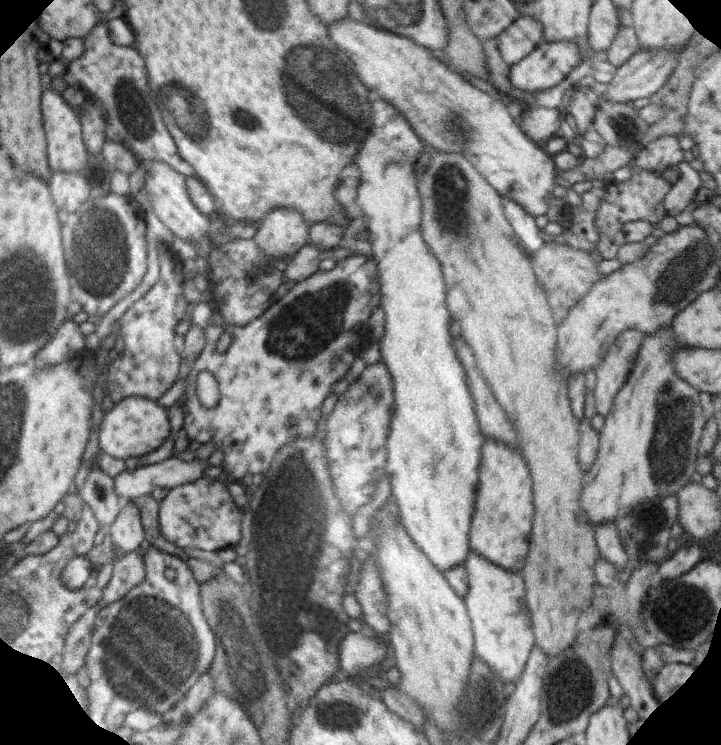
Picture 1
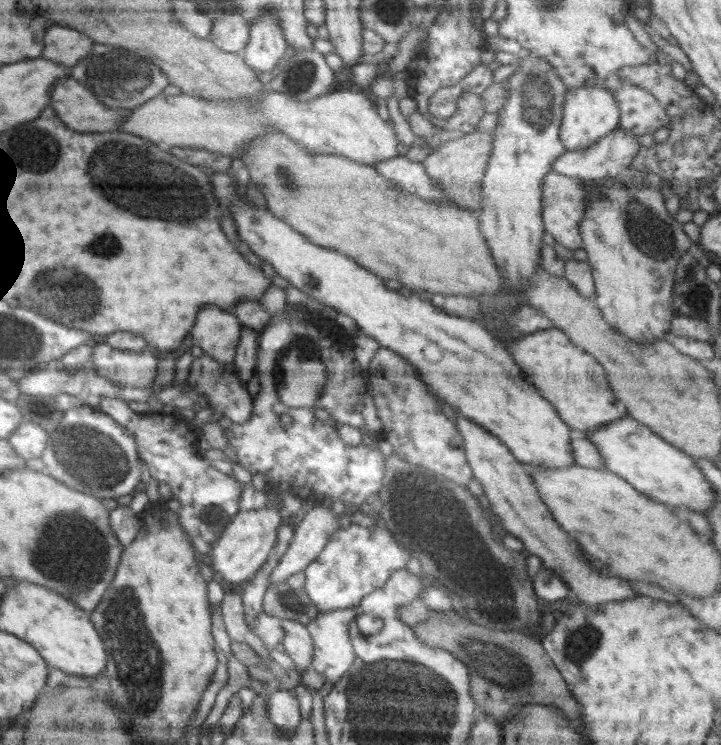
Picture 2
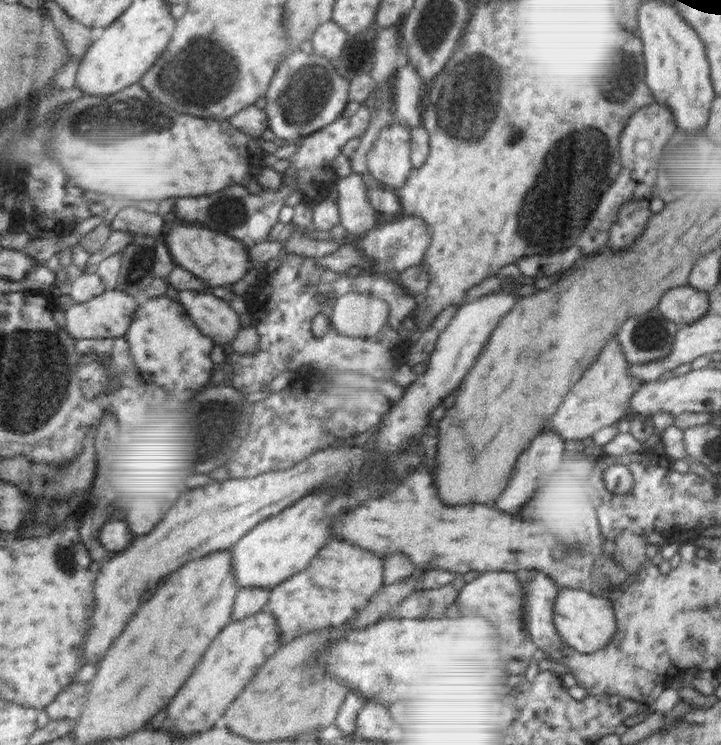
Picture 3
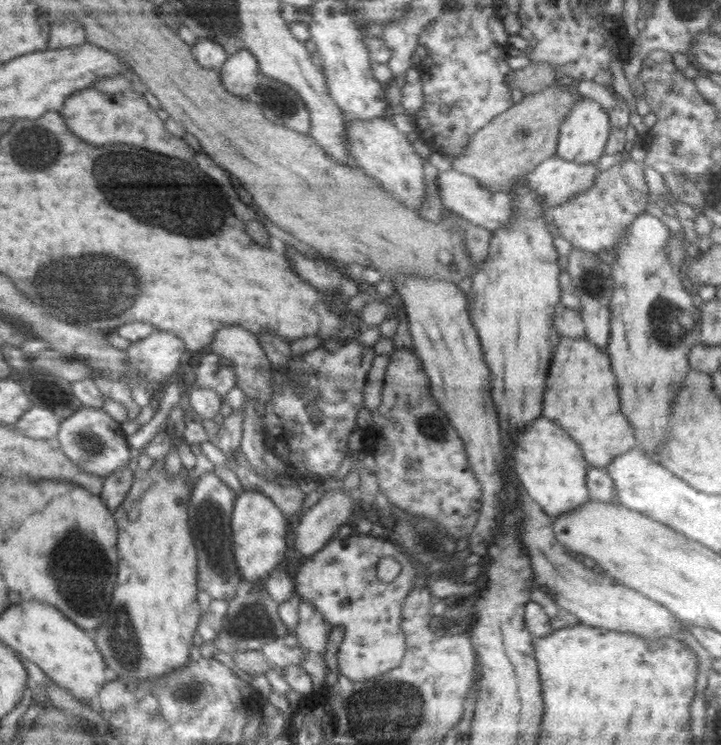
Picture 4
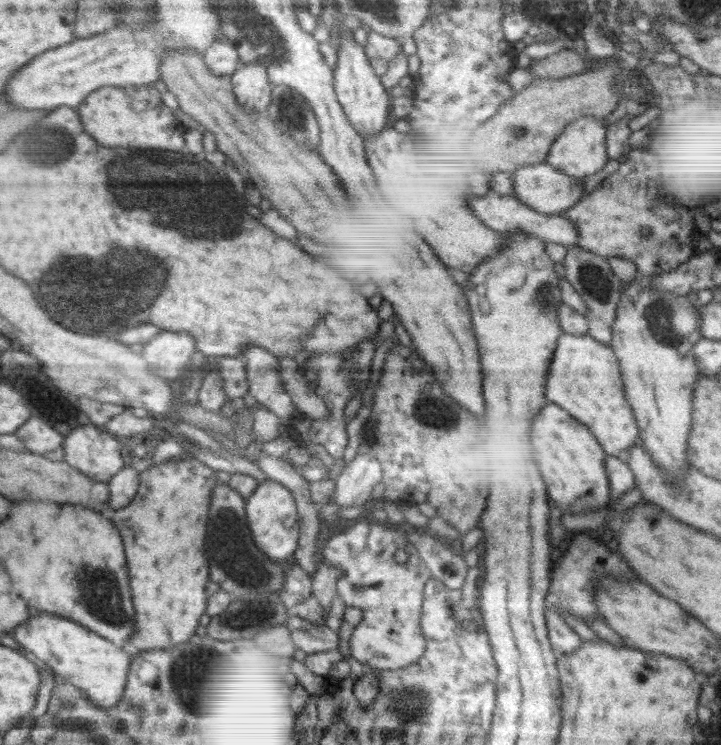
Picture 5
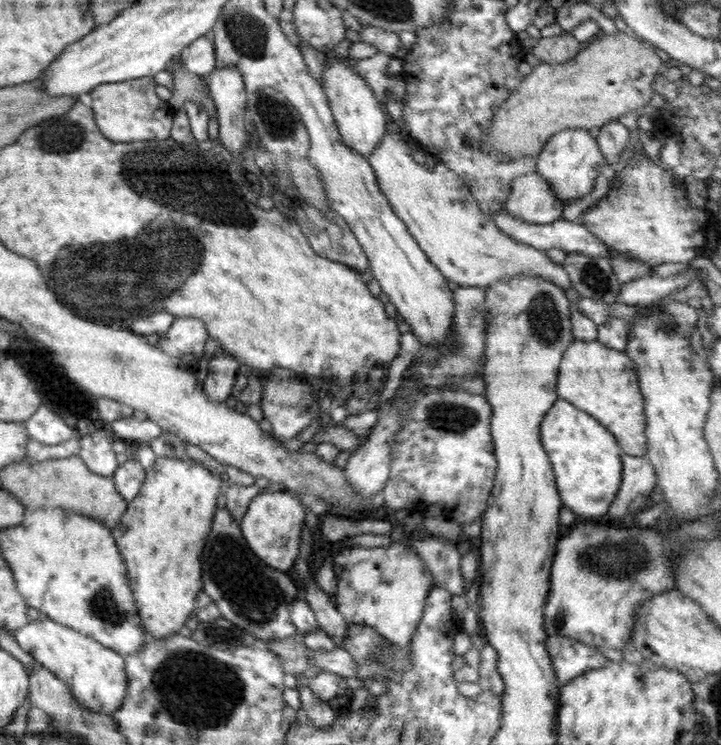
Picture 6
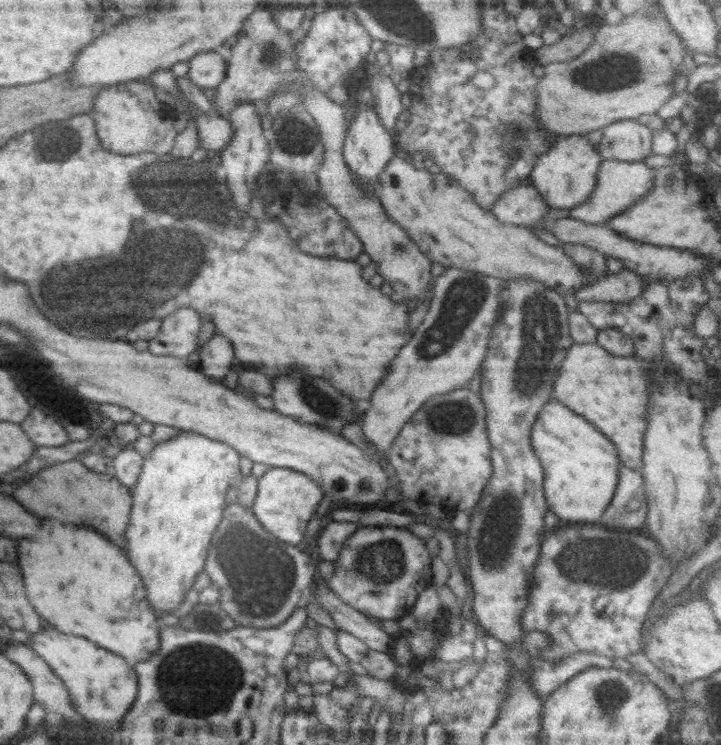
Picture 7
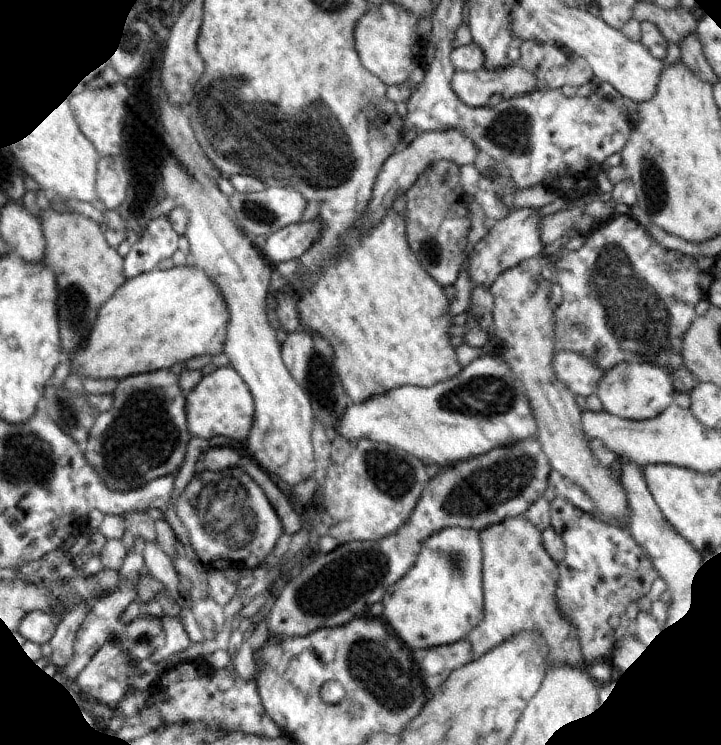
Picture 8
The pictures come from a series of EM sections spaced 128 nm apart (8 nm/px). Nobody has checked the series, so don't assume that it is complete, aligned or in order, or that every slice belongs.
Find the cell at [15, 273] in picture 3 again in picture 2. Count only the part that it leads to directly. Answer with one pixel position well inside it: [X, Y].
[284, 708]

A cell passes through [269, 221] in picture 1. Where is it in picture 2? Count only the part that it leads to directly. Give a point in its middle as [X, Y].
[216, 331]

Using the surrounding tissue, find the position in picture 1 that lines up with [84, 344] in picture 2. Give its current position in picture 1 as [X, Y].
[176, 168]

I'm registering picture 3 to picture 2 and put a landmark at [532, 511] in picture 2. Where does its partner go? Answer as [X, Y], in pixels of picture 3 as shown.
[205, 529]

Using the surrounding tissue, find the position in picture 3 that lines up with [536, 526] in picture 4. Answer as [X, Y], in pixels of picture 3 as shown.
[205, 542]

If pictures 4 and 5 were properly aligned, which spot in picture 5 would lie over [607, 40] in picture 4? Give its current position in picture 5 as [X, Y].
[612, 43]

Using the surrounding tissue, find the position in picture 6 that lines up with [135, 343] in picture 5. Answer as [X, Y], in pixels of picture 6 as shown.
[144, 334]

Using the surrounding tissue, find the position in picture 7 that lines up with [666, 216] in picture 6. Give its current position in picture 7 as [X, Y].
[669, 213]

